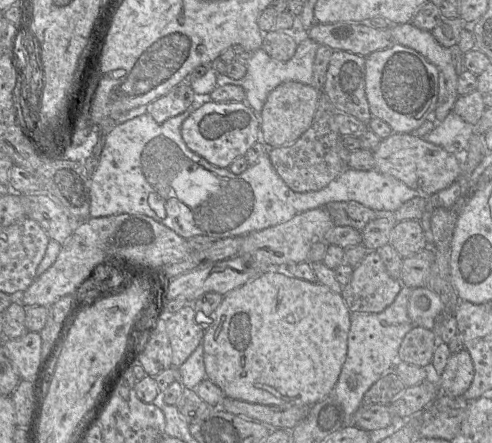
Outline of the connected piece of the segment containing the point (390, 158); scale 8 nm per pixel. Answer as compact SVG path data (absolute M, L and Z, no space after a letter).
M392 133L382 139L373 155L377 171L393 176L424 196L432 196L450 187L462 174L460 155L450 153L413 133Z

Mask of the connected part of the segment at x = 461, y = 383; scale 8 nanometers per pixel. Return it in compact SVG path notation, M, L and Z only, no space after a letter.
M466 349L451 354L440 376L440 394L461 398L469 389L474 373L473 361Z

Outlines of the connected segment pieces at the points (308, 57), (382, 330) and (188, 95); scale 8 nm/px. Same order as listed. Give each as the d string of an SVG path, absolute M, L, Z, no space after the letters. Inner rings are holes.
M307 36L299 37L298 47L294 56L286 61L278 61L267 54L263 49L257 49L251 53L250 59L246 66L247 72L242 79L232 79L226 74L217 74L216 84L217 86L224 85L238 85L245 90L245 102L251 107L256 109L257 103L264 100L263 97L276 88L282 81L295 81L303 84L311 85L316 87L316 77L314 75L314 60L316 52L320 44L312 40Z
M402 286L394 302L380 313L351 313L351 326L348 334L348 350L333 394L342 403L345 417L344 426L352 426L353 416L362 405L365 393L385 373L395 370L399 359L399 349L405 335L415 327L408 315L408 301L412 288ZM358 375L359 386L352 390L347 384L348 378Z
M186 82L173 87L167 94L147 105L147 113L158 123L183 113L194 102L195 92Z

